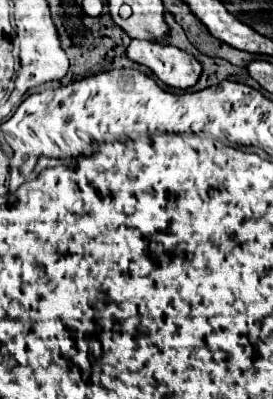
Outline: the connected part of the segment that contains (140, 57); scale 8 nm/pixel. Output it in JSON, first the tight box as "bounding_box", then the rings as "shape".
{"bounding_box":[128,39,202,89],"shape":[[[132,39],[128,47],[128,57],[148,67],[164,85],[170,85],[176,89],[194,87],[202,73],[202,65],[200,61],[196,61],[192,53],[172,45]]]}

